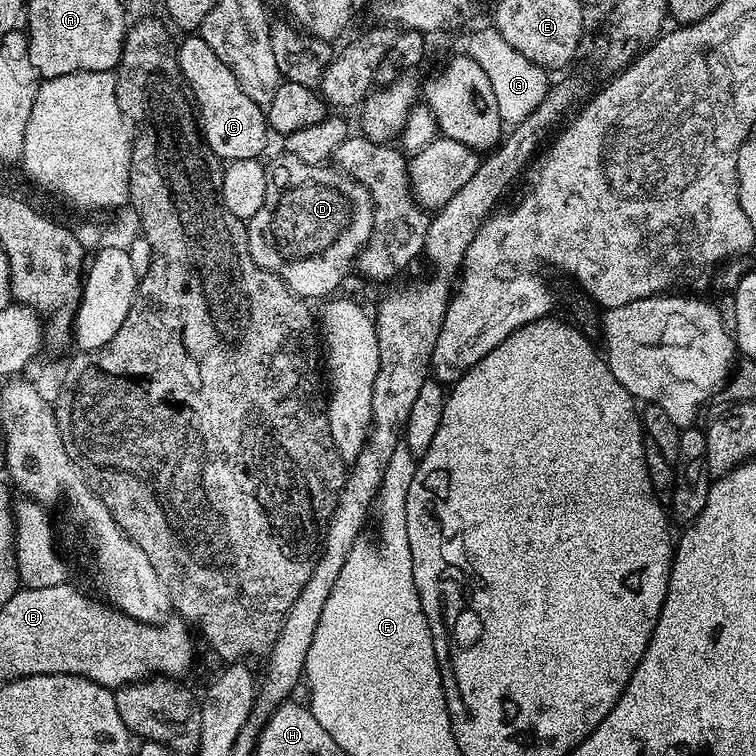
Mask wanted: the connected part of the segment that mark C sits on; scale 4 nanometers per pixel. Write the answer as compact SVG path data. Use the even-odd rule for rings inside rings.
M200 35L185 36L188 37L184 41L179 41L176 57L198 113L204 143L212 151L213 157L220 159L221 156L221 161L224 162L263 157L264 147L268 144L268 136L270 137L265 109L255 104L246 90L242 90L230 66L226 66L226 62L222 62L222 58L218 58L210 46L206 46Z

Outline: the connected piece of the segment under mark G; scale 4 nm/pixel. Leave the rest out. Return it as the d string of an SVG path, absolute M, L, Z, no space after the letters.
M495 27L480 28L468 36L466 54L490 78L490 87L494 90L494 102L498 102L498 114L505 125L515 126L535 110L542 98L546 98L550 87L549 73L530 62L518 50L514 50L498 34Z

